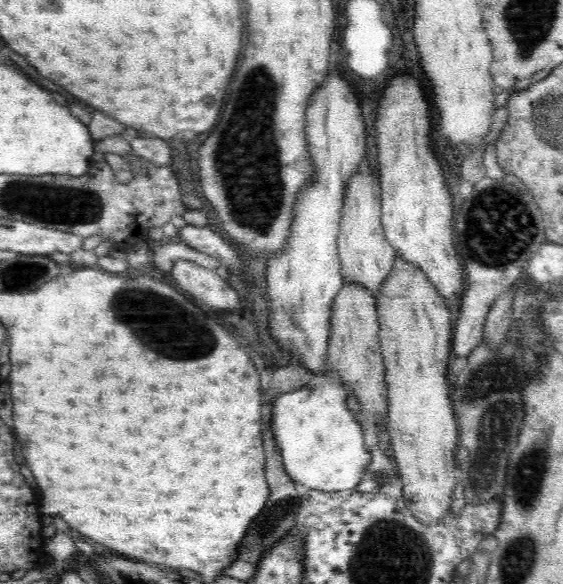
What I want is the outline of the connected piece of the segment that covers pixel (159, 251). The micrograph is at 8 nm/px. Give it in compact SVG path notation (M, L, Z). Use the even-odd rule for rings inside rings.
M149 239L147 245L149 246L150 260L162 270L170 271L176 260L195 262L199 266L214 271L222 265L215 257L191 249L191 246L182 242L174 242L172 239L159 242Z

